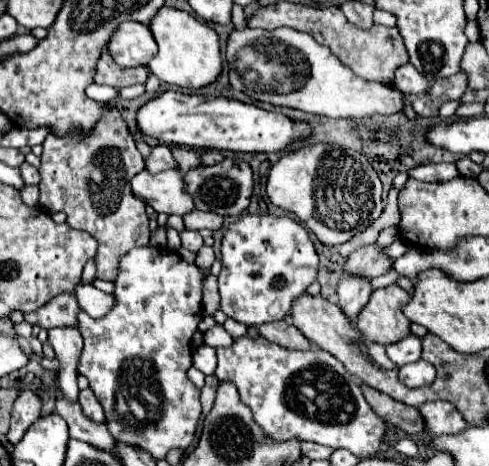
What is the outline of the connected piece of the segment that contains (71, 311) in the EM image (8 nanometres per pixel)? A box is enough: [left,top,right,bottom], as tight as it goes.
[23,294,79,328]

